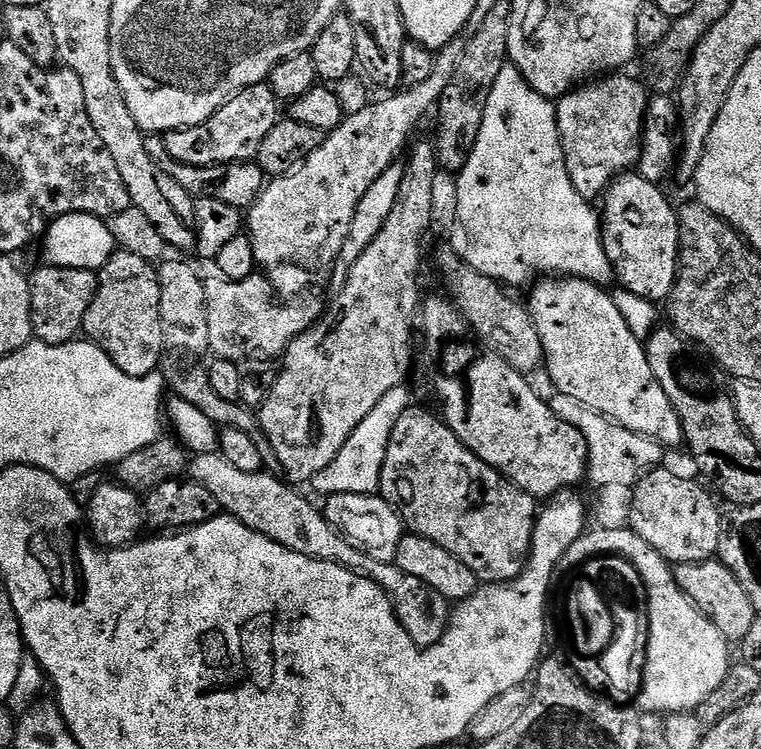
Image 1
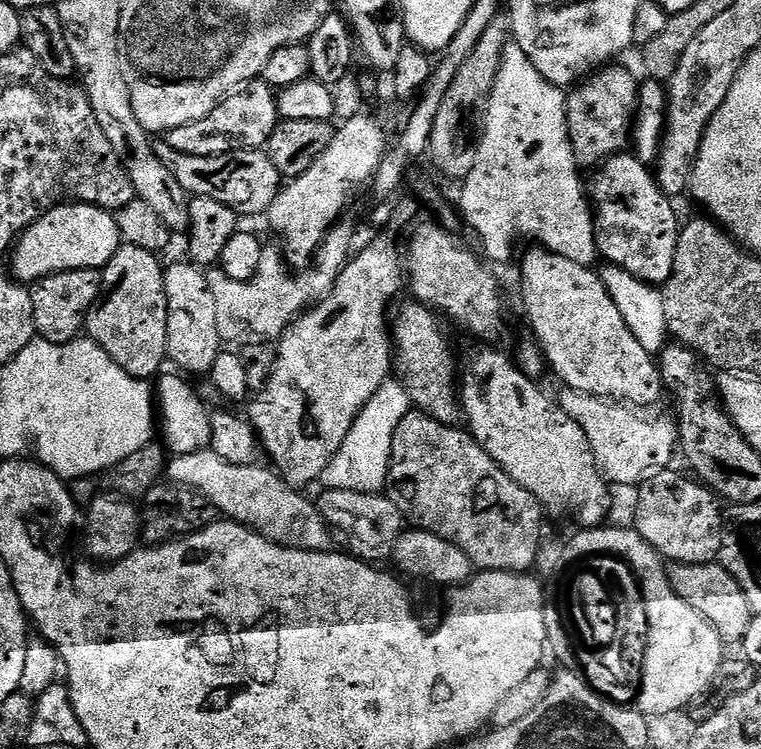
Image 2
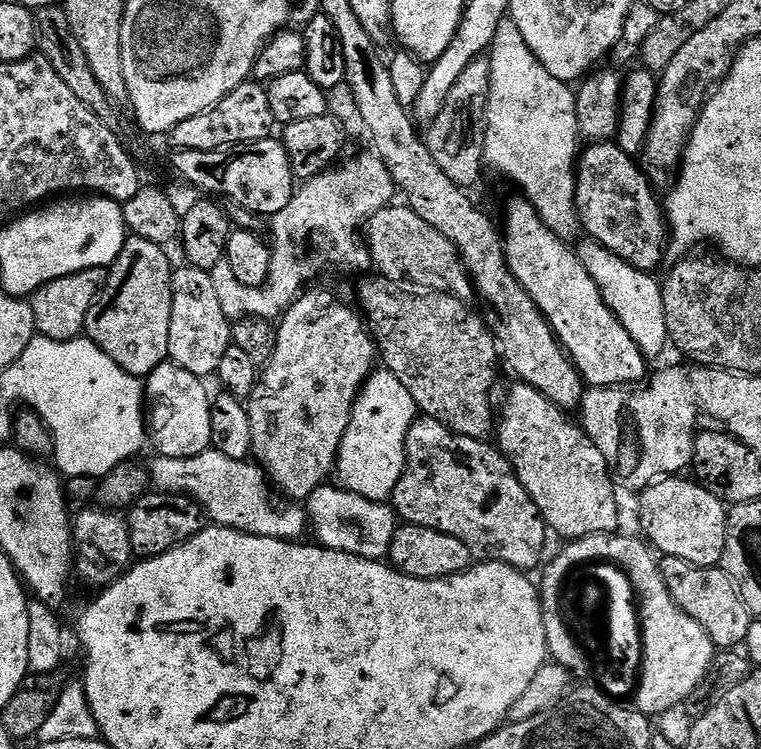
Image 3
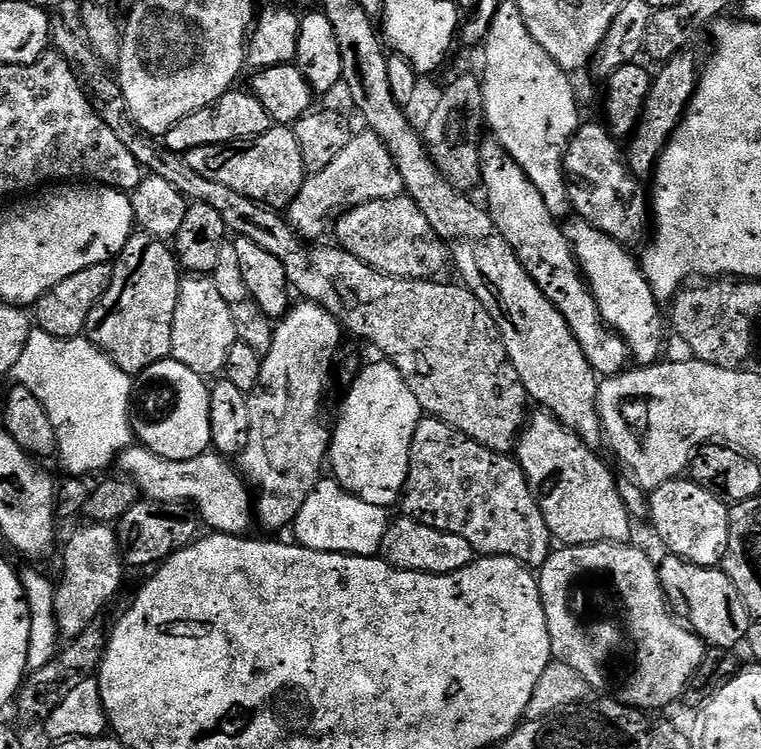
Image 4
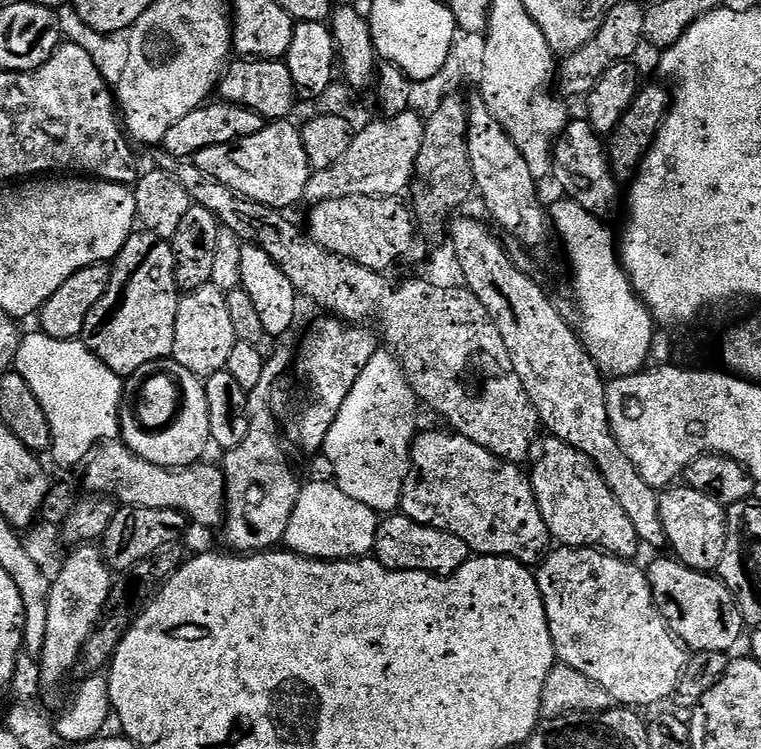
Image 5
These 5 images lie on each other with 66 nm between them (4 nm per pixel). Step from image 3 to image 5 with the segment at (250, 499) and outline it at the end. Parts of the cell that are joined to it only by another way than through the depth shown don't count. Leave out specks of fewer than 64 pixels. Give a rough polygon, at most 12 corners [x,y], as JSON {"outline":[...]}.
{"outline":[[119,439],[93,451],[89,493],[178,510],[219,529],[228,483],[215,463],[154,466]]}

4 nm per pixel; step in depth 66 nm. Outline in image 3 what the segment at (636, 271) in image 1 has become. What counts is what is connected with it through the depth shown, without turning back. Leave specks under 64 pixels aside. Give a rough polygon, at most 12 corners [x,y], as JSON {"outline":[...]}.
{"outline":[[592,142],[576,213],[639,272],[666,260],[666,212],[641,165]]}

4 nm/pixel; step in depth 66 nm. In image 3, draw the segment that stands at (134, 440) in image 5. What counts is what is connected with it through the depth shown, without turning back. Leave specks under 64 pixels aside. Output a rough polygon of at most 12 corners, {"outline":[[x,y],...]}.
{"outline":[[171,362],[146,379],[155,451],[194,458],[209,451],[205,381]]}

